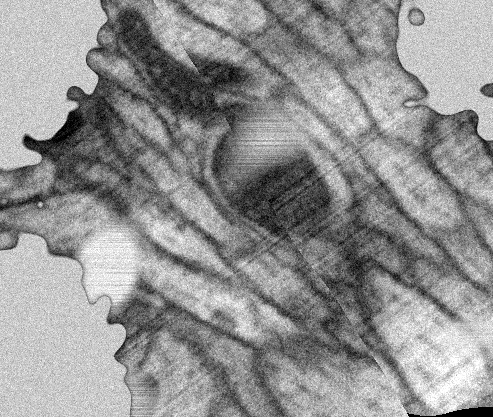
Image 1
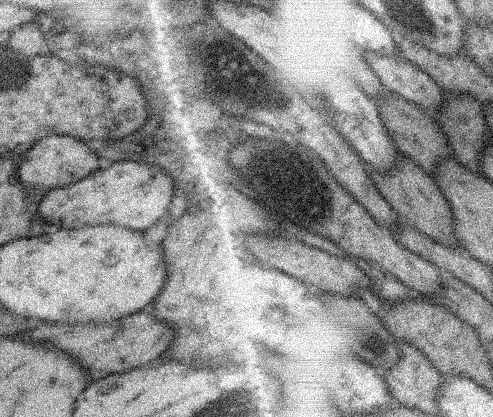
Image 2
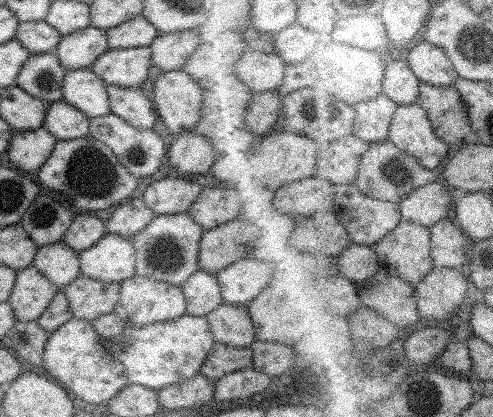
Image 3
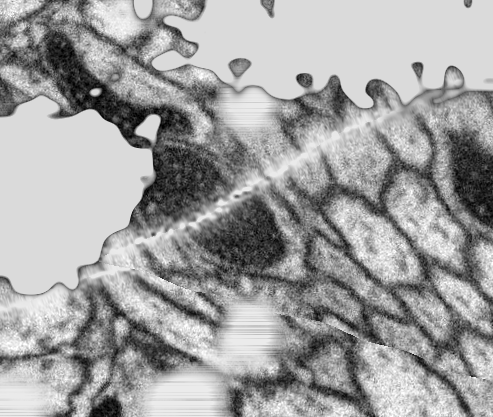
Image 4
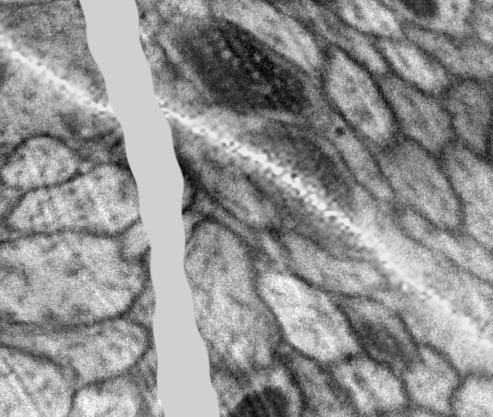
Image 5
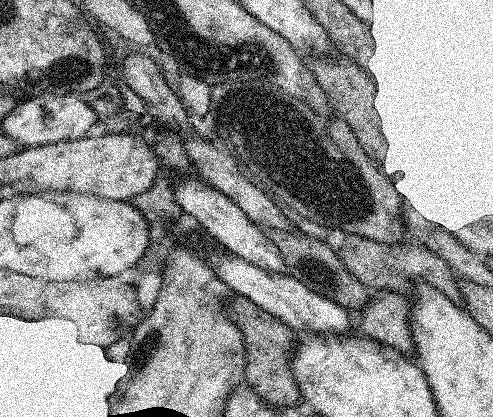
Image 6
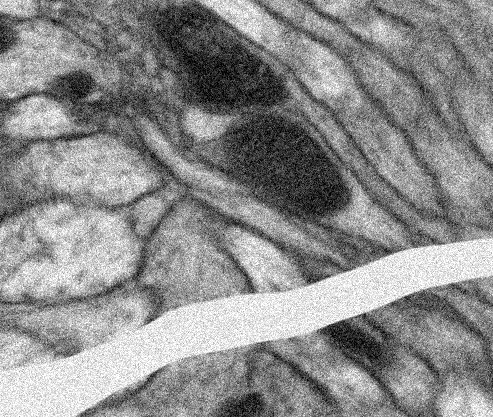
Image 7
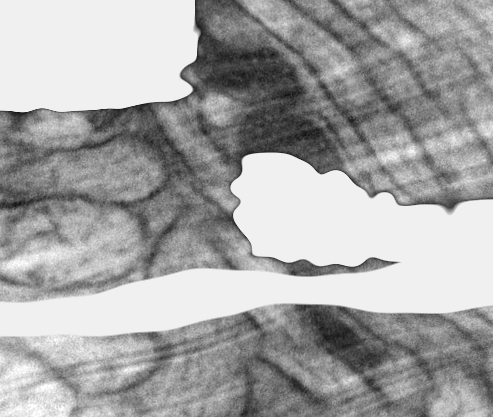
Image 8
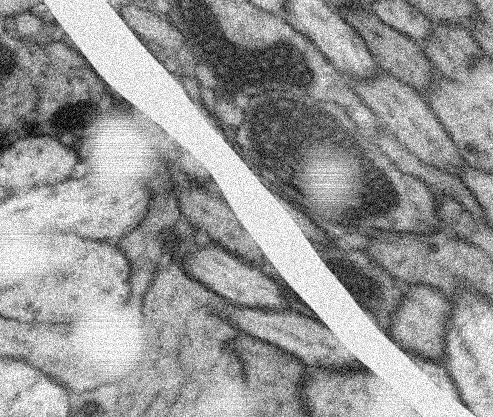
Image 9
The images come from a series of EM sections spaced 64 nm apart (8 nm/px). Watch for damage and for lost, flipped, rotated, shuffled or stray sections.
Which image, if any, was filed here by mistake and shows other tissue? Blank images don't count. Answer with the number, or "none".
3

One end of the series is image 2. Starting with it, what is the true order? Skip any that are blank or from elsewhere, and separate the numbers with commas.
2, 5, 7, 8, 9, 6, 4, 1

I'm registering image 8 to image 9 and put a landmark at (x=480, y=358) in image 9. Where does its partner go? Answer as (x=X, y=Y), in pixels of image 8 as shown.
(x=451, y=400)

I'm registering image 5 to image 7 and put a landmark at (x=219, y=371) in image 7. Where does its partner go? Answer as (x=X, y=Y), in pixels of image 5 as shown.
(x=241, y=363)

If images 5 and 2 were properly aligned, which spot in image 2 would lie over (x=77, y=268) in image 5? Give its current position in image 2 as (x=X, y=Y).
(x=101, y=265)

